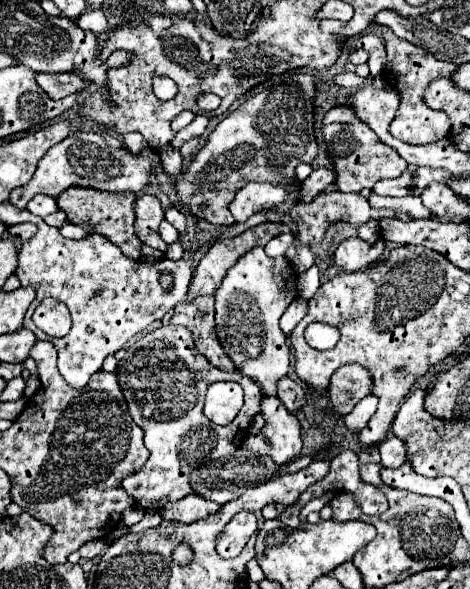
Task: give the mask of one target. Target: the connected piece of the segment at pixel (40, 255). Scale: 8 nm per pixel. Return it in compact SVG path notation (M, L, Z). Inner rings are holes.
M43 220L37 224L35 240L23 242L19 250L17 278L21 286L33 286L37 298L25 314L23 326L29 328L39 340L49 340L57 348L57 367L61 376L73 388L85 388L89 378L101 370L103 360L123 348L135 334L145 330L151 322L161 320L169 310L175 308L185 296L193 276L193 254L221 236L215 232L199 230L191 246L185 246L181 260L161 258L157 262L131 260L121 254L115 244L109 244L103 236L89 236L87 240L69 240L59 234L57 228L47 226ZM169 272L173 276L171 290L165 290L159 276ZM53 296L63 300L73 314L73 326L81 328L81 340L53 340L45 336L31 320L33 310L45 298Z

